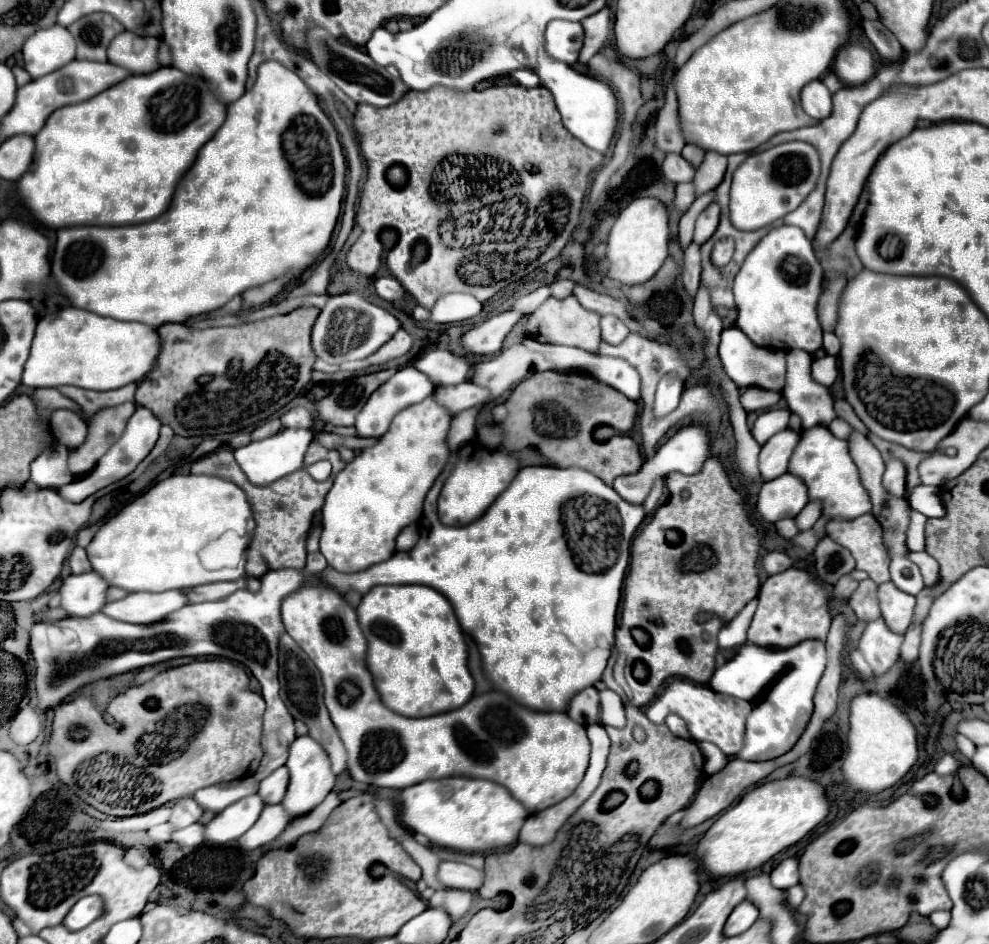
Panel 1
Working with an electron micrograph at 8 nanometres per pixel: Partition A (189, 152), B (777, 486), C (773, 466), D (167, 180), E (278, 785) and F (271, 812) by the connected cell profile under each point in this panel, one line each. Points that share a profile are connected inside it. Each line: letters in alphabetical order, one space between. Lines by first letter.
A D
B
C
E
F

